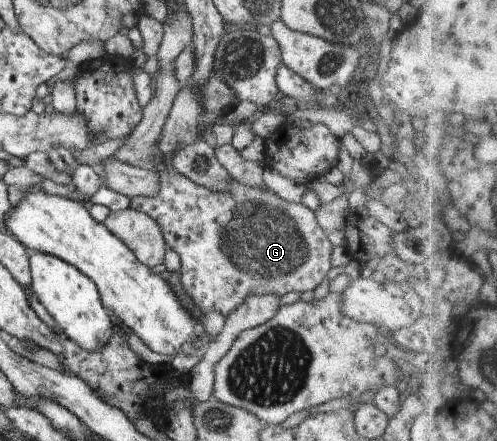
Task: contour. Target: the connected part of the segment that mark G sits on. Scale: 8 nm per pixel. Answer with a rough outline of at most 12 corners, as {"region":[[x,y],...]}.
{"region":[[160,164],[129,208],[162,230],[184,294],[225,317],[310,292],[332,245],[315,214]]}

